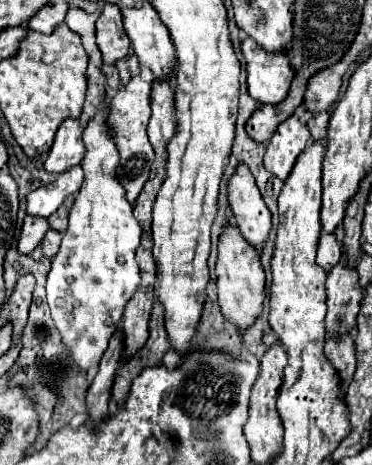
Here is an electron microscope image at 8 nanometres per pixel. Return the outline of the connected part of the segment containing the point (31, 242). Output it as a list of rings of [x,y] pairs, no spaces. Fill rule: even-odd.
[[[31,215],[25,217],[25,223],[23,223],[23,231],[19,235],[19,253],[23,255],[31,255],[33,249],[41,243],[41,239],[45,237],[45,231],[49,229],[49,223],[47,219],[33,219]]]

